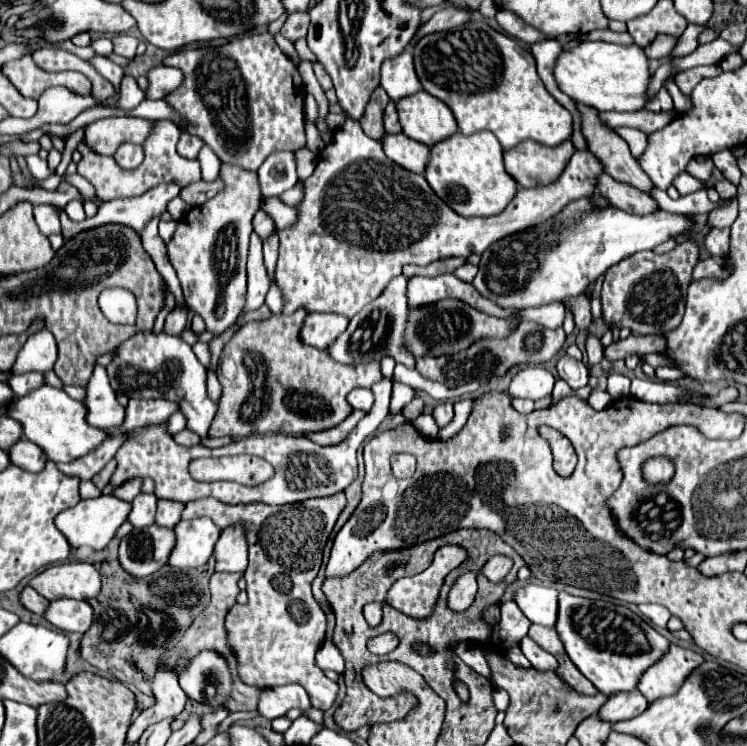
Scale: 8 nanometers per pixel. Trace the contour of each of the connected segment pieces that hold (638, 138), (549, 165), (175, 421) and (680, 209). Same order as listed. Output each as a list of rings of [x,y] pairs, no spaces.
[[[622,126],[622,128],[614,128],[614,132],[616,132],[620,138],[624,138],[624,140],[628,142],[632,156],[638,160],[638,158],[642,156],[642,152],[646,150],[648,136],[646,136],[642,130],[636,130],[636,128],[626,128],[626,126]]]
[[[524,140],[516,148],[504,150],[504,166],[524,188],[546,186],[560,176],[572,154],[574,146],[570,140],[554,148],[544,148],[532,140]]]
[[[172,414],[168,420],[166,420],[166,432],[170,434],[170,436],[174,436],[176,432],[180,432],[180,430],[184,430],[186,428],[186,424],[184,424],[184,416],[180,416],[180,414]]]
[[[654,190],[654,200],[658,202],[660,210],[666,212],[674,212],[674,214],[708,214],[708,212],[726,203],[720,199],[717,203],[712,203],[706,196],[706,190],[698,190],[690,196],[682,196],[678,200],[670,200],[666,192],[662,190]]]

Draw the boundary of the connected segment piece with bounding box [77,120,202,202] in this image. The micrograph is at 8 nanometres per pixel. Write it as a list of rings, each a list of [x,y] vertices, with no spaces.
[[[158,120],[156,122],[156,132],[152,132],[152,136],[148,136],[148,140],[144,142],[144,152],[146,158],[140,164],[140,168],[132,170],[132,172],[124,172],[122,168],[116,168],[116,162],[110,156],[92,156],[88,152],[88,148],[84,148],[84,144],[78,144],[78,150],[82,154],[82,160],[77,164],[77,173],[84,176],[94,188],[100,200],[108,202],[114,198],[134,198],[134,196],[142,196],[148,188],[154,188],[156,184],[162,182],[174,182],[180,188],[192,184],[192,182],[200,182],[202,180],[202,172],[200,172],[200,162],[198,160],[184,160],[178,152],[176,152],[176,142],[180,138],[180,128],[170,122],[170,120]]]

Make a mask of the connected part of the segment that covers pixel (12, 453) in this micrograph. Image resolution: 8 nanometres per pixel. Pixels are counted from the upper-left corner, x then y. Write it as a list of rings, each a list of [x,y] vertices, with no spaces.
[[[24,438],[18,440],[8,450],[8,456],[14,466],[18,466],[20,470],[28,470],[28,472],[38,472],[46,464],[44,452],[40,452],[40,448],[36,448],[36,444],[32,444],[30,440],[24,440]]]

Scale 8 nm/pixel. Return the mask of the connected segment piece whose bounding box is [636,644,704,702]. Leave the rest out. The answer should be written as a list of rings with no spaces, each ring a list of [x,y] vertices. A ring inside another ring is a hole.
[[[670,644],[666,656],[652,664],[648,672],[640,676],[636,688],[644,694],[648,702],[662,696],[670,696],[672,692],[676,692],[676,688],[680,688],[680,682],[684,682],[686,676],[702,662],[704,658],[700,652]]]

